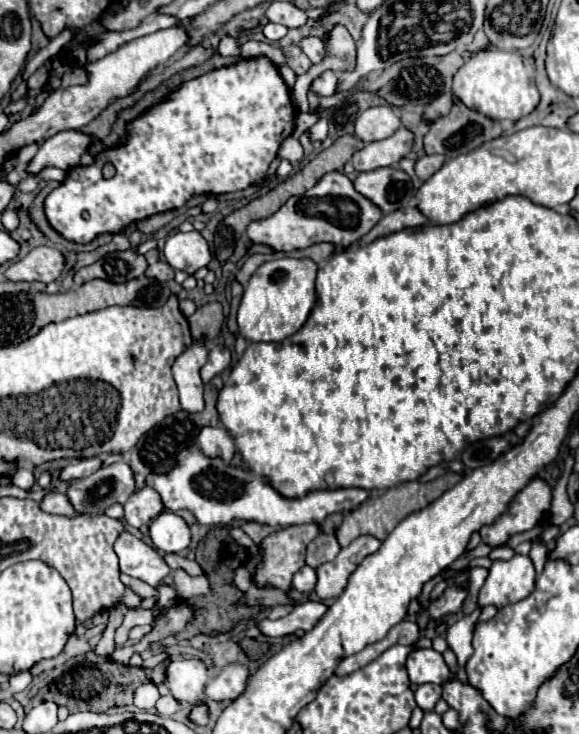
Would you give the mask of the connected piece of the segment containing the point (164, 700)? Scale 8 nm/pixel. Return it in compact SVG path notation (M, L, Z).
M165 695L165 697L161 697L159 701L157 701L157 711L159 711L159 715L163 715L163 717L171 717L175 711L179 711L183 705L173 697L173 695Z

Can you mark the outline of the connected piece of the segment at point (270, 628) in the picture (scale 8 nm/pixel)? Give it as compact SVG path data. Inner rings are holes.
M305 601L301 605L297 605L287 617L271 621L271 619L263 619L259 623L261 633L269 635L269 637L281 637L281 635L289 635L295 633L297 629L309 631L313 629L319 619L325 615L327 605L323 601Z

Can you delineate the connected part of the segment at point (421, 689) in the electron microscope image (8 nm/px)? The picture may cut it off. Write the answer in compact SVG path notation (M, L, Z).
M425 683L419 685L415 691L415 701L423 711L431 711L439 699L441 699L441 685Z

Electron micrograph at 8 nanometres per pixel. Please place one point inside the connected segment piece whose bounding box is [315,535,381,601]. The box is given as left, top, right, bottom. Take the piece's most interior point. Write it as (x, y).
(333, 576)

